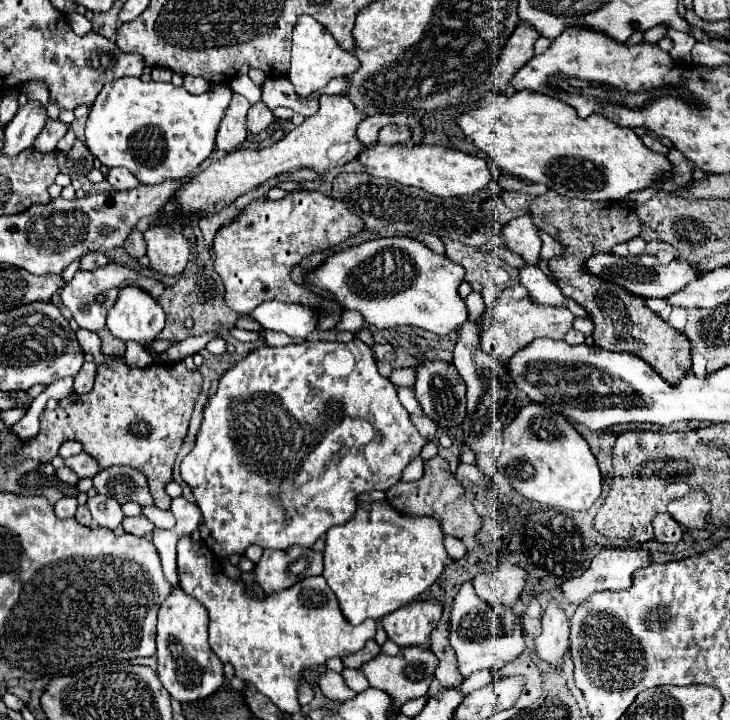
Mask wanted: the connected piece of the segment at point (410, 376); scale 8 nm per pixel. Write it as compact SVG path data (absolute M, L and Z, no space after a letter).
M394 369L392 375L390 375L390 381L392 381L396 387L408 387L408 389L414 389L414 383L416 383L416 371L414 371L414 369Z

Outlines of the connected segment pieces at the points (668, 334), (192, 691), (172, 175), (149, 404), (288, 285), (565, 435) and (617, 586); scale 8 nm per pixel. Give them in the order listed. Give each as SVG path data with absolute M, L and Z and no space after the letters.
M548 191L538 195L530 205L530 215L534 223L552 235L556 241L566 245L566 253L552 259L550 271L558 279L560 291L582 305L594 321L594 341L598 347L608 351L630 351L648 361L666 381L676 383L692 365L690 361L690 341L684 333L672 329L666 321L662 321L656 313L652 313L642 297L634 297L622 287L616 287L600 277L594 277L584 271L584 261L596 253L608 253L610 247L618 243L626 243L640 235L640 221L624 203L606 203L606 201L586 201L586 199L570 199L558 195L556 191Z
M174 585L158 611L158 677L172 699L180 703L200 701L212 695L222 683L222 661L208 645L208 611L198 599L186 595L180 585Z
M122 77L114 83L106 83L98 93L98 99L90 107L86 121L86 145L106 167L126 167L140 183L154 185L166 179L184 179L190 177L196 167L200 167L212 153L214 135L218 123L230 105L232 91L228 85L212 85L208 93L190 95L184 87L172 83L144 83L138 77Z
M110 363L98 367L96 383L86 395L68 395L56 411L42 411L40 431L36 437L22 443L20 449L4 455L4 467L16 467L26 459L50 463L60 445L80 441L84 451L92 455L102 469L112 465L130 465L140 469L148 481L158 509L170 509L166 485L172 481L176 455L188 433L190 415L202 389L202 375L186 369L184 363L160 363L144 369L128 367L126 363Z
M294 191L280 201L256 199L238 219L218 229L212 253L214 269L226 287L226 303L240 315L248 315L266 301L300 303L312 309L320 299L310 289L290 281L290 269L306 255L330 249L362 229L362 221L350 213L342 201L324 197L316 191Z
M530 403L518 411L502 435L504 449L498 457L498 469L518 493L558 509L586 511L594 505L602 487L596 457L586 439L562 415Z
M604 545L602 551L598 551L598 555L592 559L590 567L574 579L566 579L562 583L564 595L568 597L568 601L580 605L588 595L592 595L594 591L604 591L604 589L612 589L612 591L620 591L630 587L632 577L638 569L648 567L652 563L652 555L648 549L644 547L630 547L630 545L622 545L622 547L612 547L612 545Z

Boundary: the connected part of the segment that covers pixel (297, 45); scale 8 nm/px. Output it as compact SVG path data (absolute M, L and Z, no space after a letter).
M308 15L298 17L298 23L294 27L294 37L292 37L292 65L288 71L288 79L300 97L308 97L310 93L326 87L330 79L334 79L338 75L350 75L358 67L360 67L358 59L354 59L354 55L348 55L346 51L342 51L338 47L336 39L326 29L322 29L322 25L318 21L314 21Z

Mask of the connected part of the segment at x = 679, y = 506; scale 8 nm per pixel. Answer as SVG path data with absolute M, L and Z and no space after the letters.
M700 489L690 491L688 495L674 499L668 503L668 513L682 525L690 529L702 529L706 525L706 517L710 513L708 495Z

